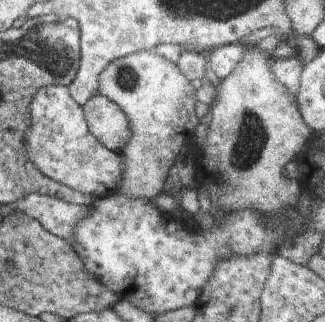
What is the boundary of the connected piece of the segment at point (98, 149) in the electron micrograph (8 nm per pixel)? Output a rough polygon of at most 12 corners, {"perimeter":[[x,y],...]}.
{"perimeter":[[68,86],[34,95],[24,148],[44,176],[111,193],[121,153]]}

